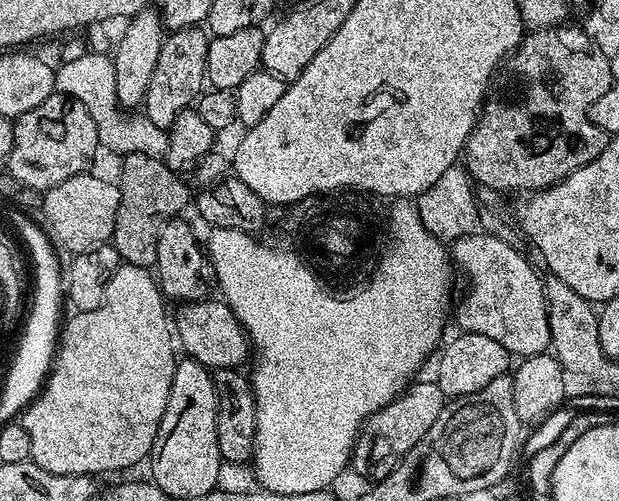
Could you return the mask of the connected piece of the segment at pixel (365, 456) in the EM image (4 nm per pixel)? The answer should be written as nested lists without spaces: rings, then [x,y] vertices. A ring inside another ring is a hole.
[[[435,380],[419,381],[409,384],[399,397],[395,397],[389,405],[379,409],[364,422],[352,448],[351,472],[356,472],[360,477],[372,477],[370,479],[373,482],[382,480],[399,467],[407,452],[430,431],[444,409],[446,398],[442,387]]]

